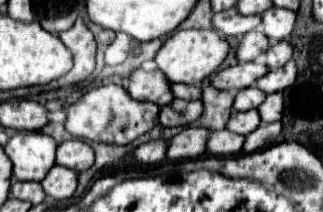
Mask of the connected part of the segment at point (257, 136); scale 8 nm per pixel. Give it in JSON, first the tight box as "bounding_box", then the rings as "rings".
{"bounding_box":[243,122,283,152],"rings":[[[281,122],[261,124],[257,130],[253,130],[251,134],[247,134],[243,152],[255,152],[255,150],[265,148],[267,144],[271,144],[271,142],[277,140],[277,136],[281,134],[281,130],[283,130],[283,124]]]}

